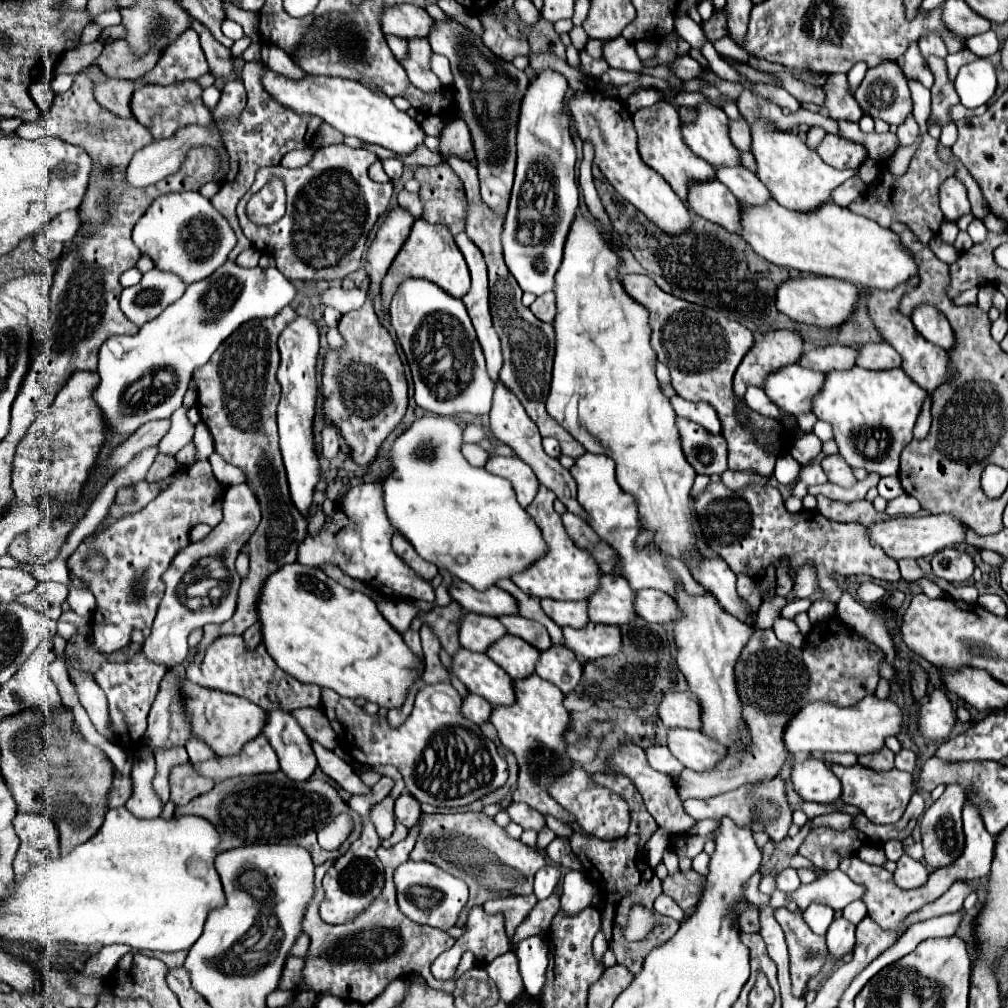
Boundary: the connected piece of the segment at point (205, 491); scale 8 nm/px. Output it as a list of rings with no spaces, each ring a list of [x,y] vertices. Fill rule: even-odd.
[[[209,460],[197,462],[181,476],[177,476],[171,486],[151,500],[143,510],[127,514],[119,522],[111,524],[105,532],[91,536],[79,544],[73,556],[67,560],[69,570],[95,590],[95,612],[91,618],[91,638],[93,648],[101,656],[109,656],[131,646],[131,632],[151,628],[157,614],[157,606],[163,598],[165,584],[163,574],[173,562],[175,554],[191,544],[189,532],[195,524],[209,524],[215,528],[223,520],[223,488],[211,470]],[[91,552],[101,552],[107,558],[107,568],[103,572],[89,572],[85,560]]]

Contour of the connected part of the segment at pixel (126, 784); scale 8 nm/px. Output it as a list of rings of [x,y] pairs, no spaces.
[[[117,770],[113,772],[113,786],[107,798],[107,806],[109,808],[119,808],[125,806],[125,802],[129,800],[133,792],[133,784],[131,784],[131,776],[121,776]]]

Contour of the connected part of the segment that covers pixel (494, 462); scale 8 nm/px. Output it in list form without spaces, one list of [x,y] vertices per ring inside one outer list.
[[[495,456],[485,464],[485,468],[491,474],[507,478],[513,484],[513,488],[517,492],[517,500],[523,508],[527,508],[533,502],[533,498],[537,496],[539,480],[537,480],[535,472],[517,456]]]

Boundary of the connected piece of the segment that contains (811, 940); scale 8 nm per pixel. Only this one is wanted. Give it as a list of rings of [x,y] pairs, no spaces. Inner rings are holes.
[[[785,908],[775,910],[775,920],[781,924],[789,946],[791,984],[795,998],[803,996],[809,978],[815,976],[827,960],[825,936],[813,934],[811,928],[803,922],[801,914],[803,910],[795,912],[789,912]]]

